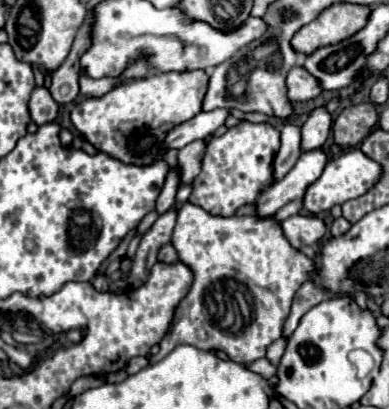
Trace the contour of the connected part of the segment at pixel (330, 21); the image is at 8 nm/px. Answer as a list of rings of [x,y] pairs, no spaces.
[[[333,4],[331,8],[325,8],[317,20],[311,24],[305,24],[295,32],[291,38],[291,48],[297,54],[313,54],[315,50],[323,46],[337,44],[345,40],[347,36],[353,36],[363,28],[369,16],[369,8],[363,8],[359,4]]]

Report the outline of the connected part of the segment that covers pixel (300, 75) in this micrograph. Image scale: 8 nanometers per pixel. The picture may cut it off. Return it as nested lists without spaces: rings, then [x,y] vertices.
[[[295,66],[291,68],[289,76],[287,76],[287,94],[291,96],[293,102],[305,102],[305,100],[313,100],[323,92],[321,82],[309,74],[303,66]]]

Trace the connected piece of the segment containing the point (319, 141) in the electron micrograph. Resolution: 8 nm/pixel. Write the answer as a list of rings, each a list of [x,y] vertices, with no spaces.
[[[325,106],[315,108],[309,114],[307,122],[303,124],[303,150],[321,148],[331,134],[331,124],[333,124],[333,118],[327,112],[327,108]]]

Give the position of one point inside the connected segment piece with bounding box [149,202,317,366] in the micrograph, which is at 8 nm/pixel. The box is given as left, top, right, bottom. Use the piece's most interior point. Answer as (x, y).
(245, 273)

